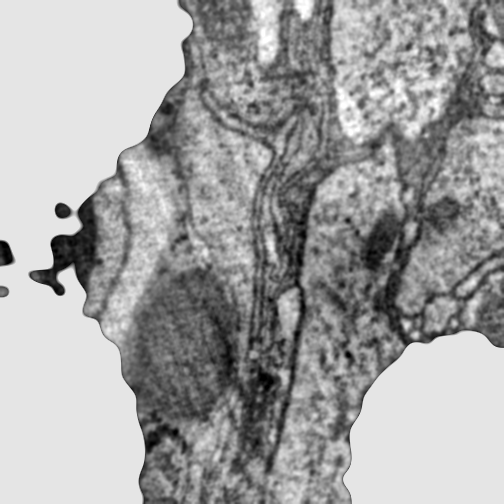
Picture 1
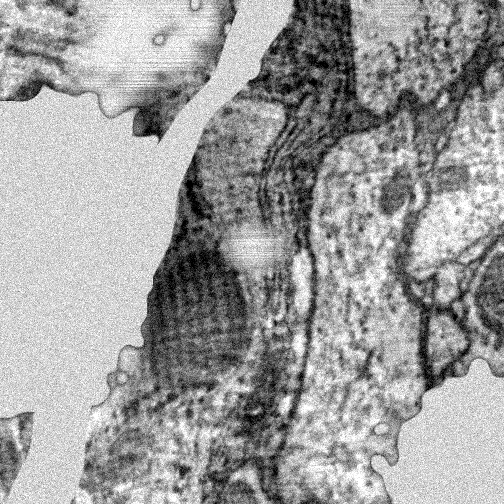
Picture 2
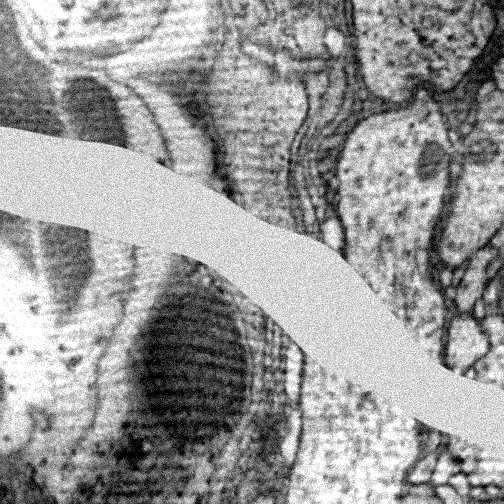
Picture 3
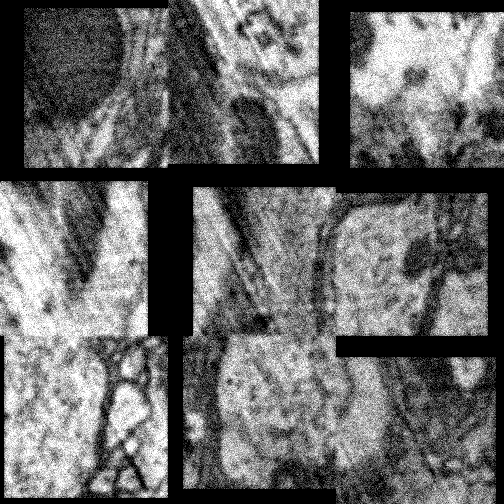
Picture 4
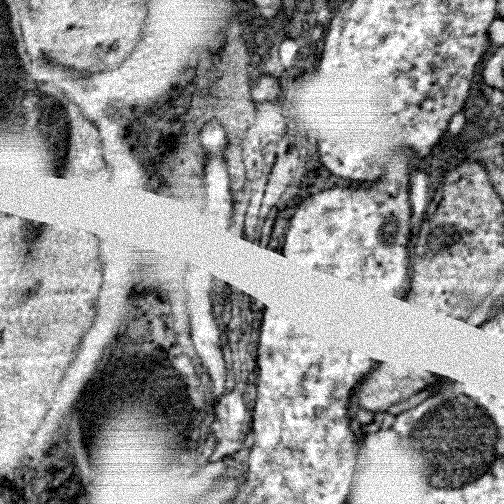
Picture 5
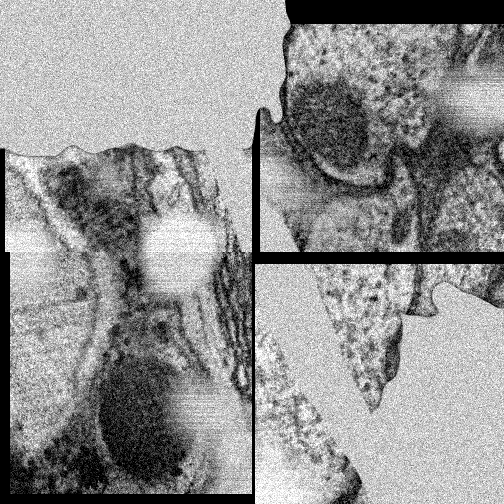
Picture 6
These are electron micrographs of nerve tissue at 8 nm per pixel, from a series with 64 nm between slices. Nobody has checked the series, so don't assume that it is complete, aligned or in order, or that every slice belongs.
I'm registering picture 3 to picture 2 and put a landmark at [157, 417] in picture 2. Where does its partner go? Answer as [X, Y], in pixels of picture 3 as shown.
[165, 466]

